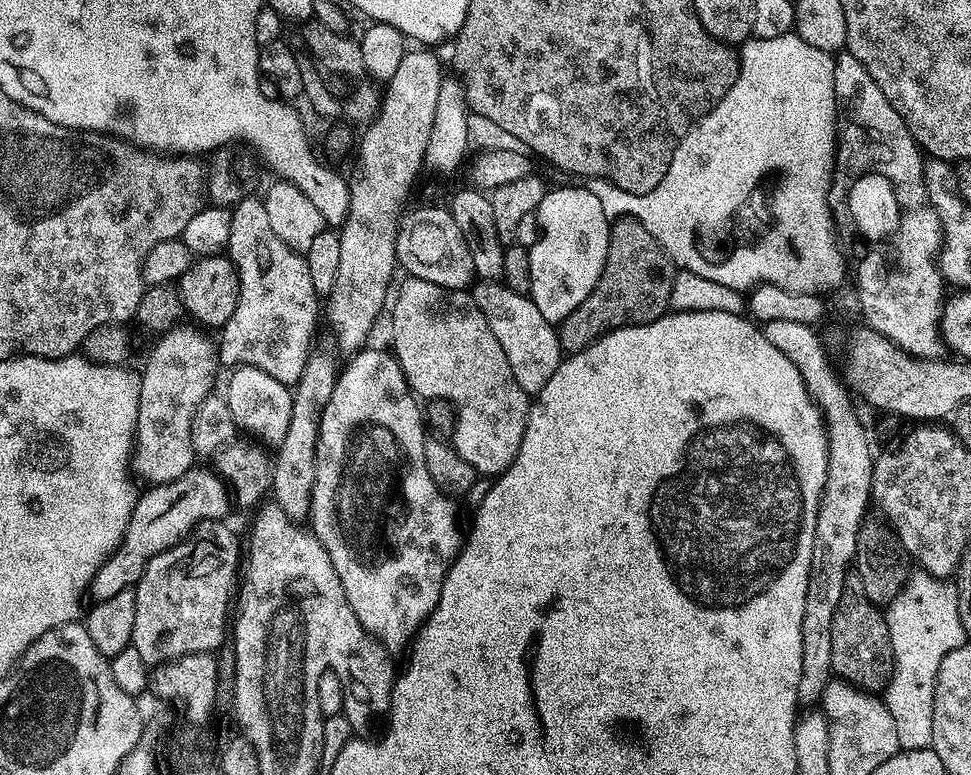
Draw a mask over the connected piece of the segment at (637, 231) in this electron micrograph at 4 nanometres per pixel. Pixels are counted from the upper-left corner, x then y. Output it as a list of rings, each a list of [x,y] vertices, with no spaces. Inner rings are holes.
[[[632,216],[619,217],[609,227],[606,262],[590,294],[564,320],[560,321],[560,347],[565,353],[580,352],[619,328],[642,326],[665,315],[670,308],[674,265],[662,246]]]

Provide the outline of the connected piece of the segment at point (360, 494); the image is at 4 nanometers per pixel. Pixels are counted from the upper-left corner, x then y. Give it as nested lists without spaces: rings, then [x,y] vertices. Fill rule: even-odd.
[[[373,346],[365,347],[363,350],[355,353],[351,357],[352,360],[348,365],[339,371],[336,378],[336,385],[334,390],[330,394],[330,402],[326,402],[326,410],[322,414],[322,422],[320,423],[320,433],[318,434],[318,446],[316,447],[316,477],[314,478],[314,490],[312,491],[312,511],[310,513],[310,528],[311,531],[320,539],[321,546],[326,550],[326,554],[330,554],[330,562],[334,566],[334,570],[338,570],[338,578],[342,582],[342,590],[346,594],[346,602],[350,602],[350,610],[358,618],[358,622],[367,630],[369,634],[376,640],[376,642],[388,649],[389,653],[396,654],[409,647],[415,641],[417,633],[420,628],[423,627],[425,620],[428,619],[428,615],[434,610],[434,606],[438,606],[438,598],[440,597],[440,591],[442,590],[442,582],[446,578],[448,573],[448,567],[456,561],[456,556],[459,555],[462,547],[462,530],[460,534],[460,524],[456,521],[456,508],[454,505],[453,497],[448,493],[443,492],[436,483],[434,478],[430,478],[430,470],[426,470],[426,454],[424,453],[424,446],[426,443],[426,420],[422,415],[422,408],[418,403],[417,397],[414,395],[411,388],[408,386],[408,380],[404,376],[404,371],[400,368],[400,363],[397,362],[395,355],[391,351],[385,350],[385,352],[379,352],[378,349],[372,348]]]

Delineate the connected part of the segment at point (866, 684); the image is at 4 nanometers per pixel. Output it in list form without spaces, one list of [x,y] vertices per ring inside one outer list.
[[[849,575],[844,581],[838,610],[834,610],[834,622],[830,622],[830,650],[833,673],[856,688],[880,690],[892,677],[892,647],[887,619],[885,613],[866,598],[866,586],[862,586],[862,578],[858,575]]]

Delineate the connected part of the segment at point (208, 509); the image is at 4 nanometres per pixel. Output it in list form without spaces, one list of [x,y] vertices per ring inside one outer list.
[[[193,466],[186,474],[182,474],[182,478],[174,478],[169,484],[157,484],[149,487],[147,489],[149,492],[145,496],[143,493],[137,499],[122,542],[116,547],[111,558],[100,567],[95,579],[92,580],[90,596],[93,601],[114,598],[114,594],[127,588],[135,589],[136,583],[142,578],[150,560],[158,554],[170,550],[175,544],[181,544],[183,540],[188,539],[192,535],[192,530],[202,522],[225,519],[224,515],[228,512],[228,500],[230,504],[230,488],[211,467],[208,467],[209,469],[200,467]]]

